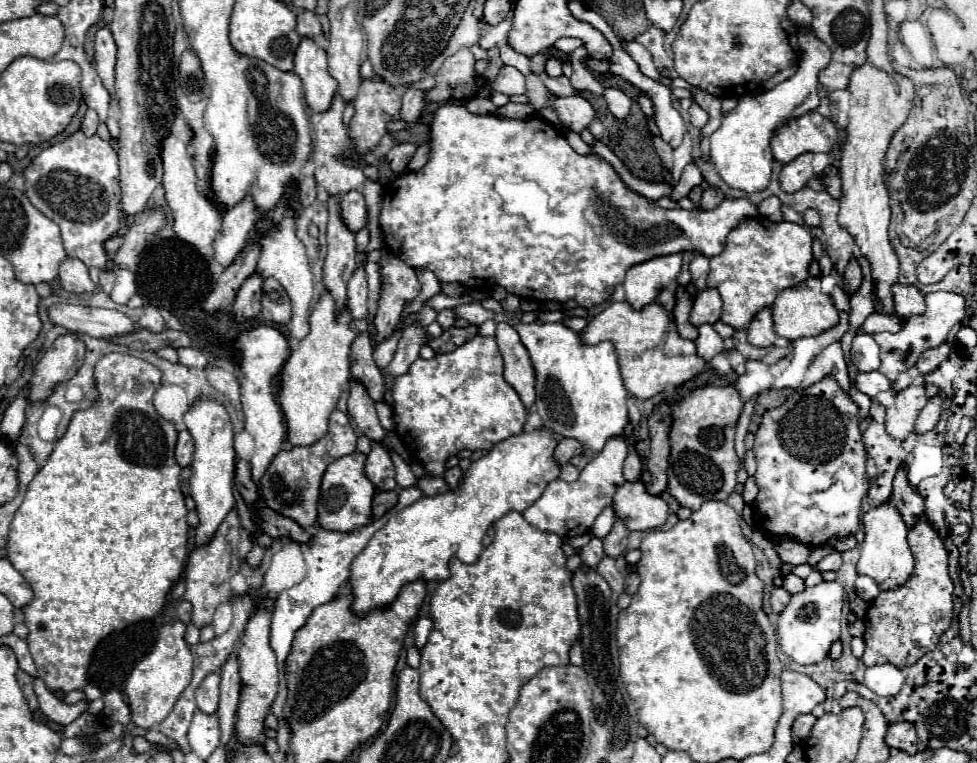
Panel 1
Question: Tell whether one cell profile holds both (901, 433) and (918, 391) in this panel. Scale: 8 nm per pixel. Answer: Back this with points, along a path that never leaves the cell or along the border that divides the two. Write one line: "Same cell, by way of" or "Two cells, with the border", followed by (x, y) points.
Same cell, by way of (910, 396)

